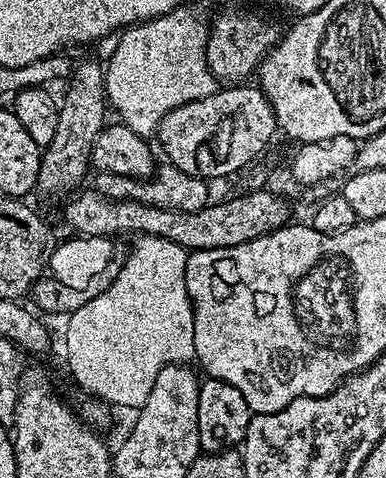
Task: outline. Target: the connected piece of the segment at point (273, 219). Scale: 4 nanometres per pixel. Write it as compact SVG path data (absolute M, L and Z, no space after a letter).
M267 188L251 189L251 194L242 194L239 198L228 199L227 202L211 201L196 212L145 206L142 202L114 202L93 189L86 189L69 199L71 202L66 206L66 222L74 230L90 234L91 239L115 236L114 234L151 234L157 238L172 240L188 252L193 252L251 242L260 236L276 232L291 221L289 204L280 195L266 190Z

